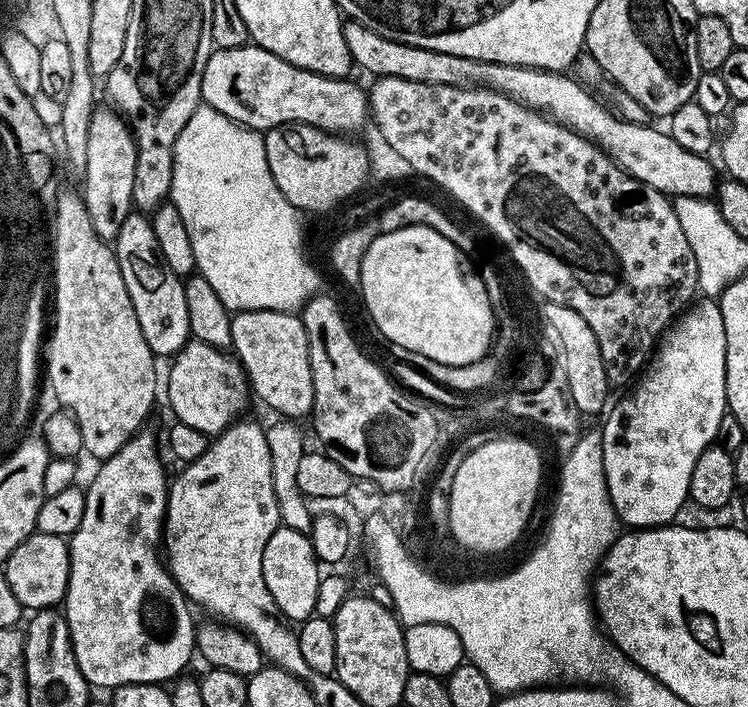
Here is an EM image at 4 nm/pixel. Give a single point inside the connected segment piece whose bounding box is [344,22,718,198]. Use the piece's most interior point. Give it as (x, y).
(652, 157)

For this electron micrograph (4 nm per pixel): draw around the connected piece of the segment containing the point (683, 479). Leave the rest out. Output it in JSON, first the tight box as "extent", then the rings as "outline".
{"extent":[602,299,728,530],"outline":[[[697,299],[674,326],[665,331],[635,384],[636,389],[629,396],[622,397],[617,404],[615,401],[607,409],[602,431],[604,473],[616,515],[629,529],[639,530],[668,526],[675,521],[678,508],[689,500],[688,487],[690,474],[694,474],[694,462],[698,462],[698,454],[715,441],[718,422],[722,422],[728,412],[726,334],[722,326],[722,310],[715,299]]]}

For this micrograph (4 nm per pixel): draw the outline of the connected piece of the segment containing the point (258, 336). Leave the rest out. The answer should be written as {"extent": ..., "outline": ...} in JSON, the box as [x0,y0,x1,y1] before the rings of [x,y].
{"extent":[230,310,314,418],"outline":[[[246,310],[237,312],[230,322],[231,351],[244,367],[251,395],[256,396],[268,408],[273,408],[280,418],[307,417],[314,402],[314,378],[310,374],[310,342],[306,338],[306,326],[296,312],[278,310]]]}

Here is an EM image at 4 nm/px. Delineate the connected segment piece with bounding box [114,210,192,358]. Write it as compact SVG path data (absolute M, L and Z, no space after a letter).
M136 210L129 212L116 235L114 251L118 270L122 270L122 282L126 282L130 302L134 302L134 314L138 314L138 326L142 326L146 346L150 346L152 355L157 358L175 356L192 334L190 318L186 314L184 280L166 266L162 250L158 250L158 238L154 238L151 219Z

